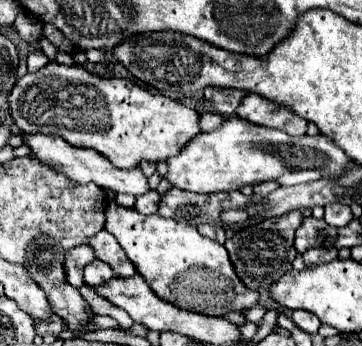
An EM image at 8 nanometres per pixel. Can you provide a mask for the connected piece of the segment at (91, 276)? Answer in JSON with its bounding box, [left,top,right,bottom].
[84,260,114,286]

